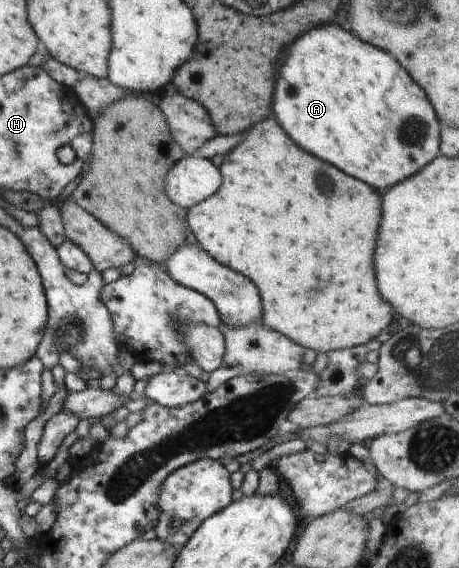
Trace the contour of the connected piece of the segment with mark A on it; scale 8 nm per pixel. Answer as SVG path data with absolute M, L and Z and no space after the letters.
M325 22L322 25L315 26L312 30L308 30L307 33L296 38L281 52L278 62L274 65L274 70L276 79L272 97L272 117L277 120L282 130L291 138L291 141L294 141L294 144L298 145L303 151L308 151L322 161L328 161L351 177L374 187L380 193L416 174L440 155L442 126L428 97L426 97L426 93L411 79L409 73L394 55L382 51L368 42L361 41L352 32L344 31L334 22Z

